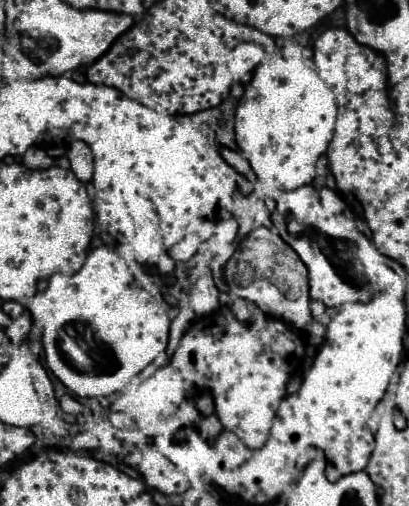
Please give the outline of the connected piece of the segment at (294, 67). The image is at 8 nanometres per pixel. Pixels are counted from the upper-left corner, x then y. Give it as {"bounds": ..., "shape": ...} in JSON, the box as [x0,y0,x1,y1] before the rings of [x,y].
{"bounds":[235,50,337,198],"shape":[[[277,50],[269,56],[267,64],[261,64],[255,70],[253,80],[245,88],[235,112],[235,140],[241,156],[247,160],[255,176],[255,194],[259,198],[265,198],[273,190],[295,190],[315,180],[315,166],[319,156],[329,146],[335,116],[337,102],[333,90],[319,78],[319,74],[309,64],[305,64],[305,60],[285,56]]]}

